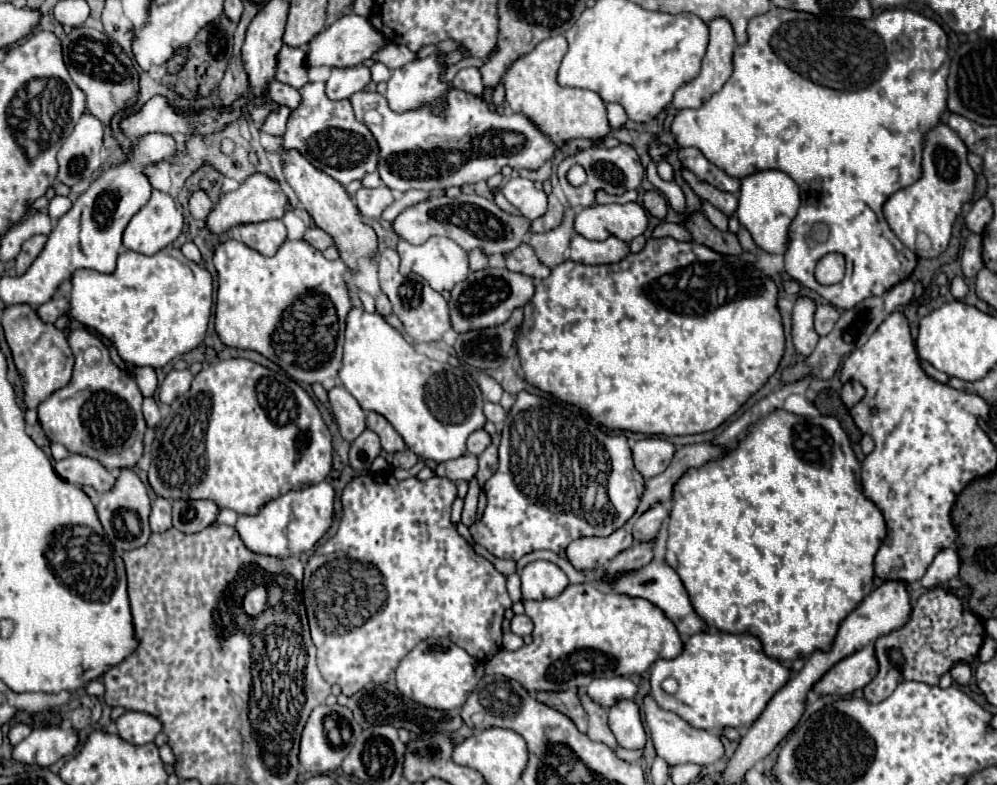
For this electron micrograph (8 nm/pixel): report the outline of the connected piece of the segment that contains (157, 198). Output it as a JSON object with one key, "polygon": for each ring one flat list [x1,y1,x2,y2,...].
{"polygon":[[158,189,152,191,150,201,130,219,128,227,124,229,124,247,142,255,154,255,160,249,172,245,176,241,176,237,182,231,182,205,172,199,168,193,162,193]]}

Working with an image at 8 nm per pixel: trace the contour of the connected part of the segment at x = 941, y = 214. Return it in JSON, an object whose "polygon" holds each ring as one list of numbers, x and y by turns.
{"polygon":[[938,125,926,135,924,159,922,159,922,179,918,183,894,193,886,205,884,215,896,237,912,249,918,257,934,259,942,255,950,243,952,225,962,211,964,203,974,193,974,171,966,159,966,145,948,125]]}

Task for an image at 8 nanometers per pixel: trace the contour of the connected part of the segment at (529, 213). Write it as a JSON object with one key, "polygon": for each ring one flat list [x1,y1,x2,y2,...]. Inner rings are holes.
{"polygon":[[514,177,502,187,502,193,530,221,542,217,546,213,546,209,548,209,546,193,536,189,530,179]]}

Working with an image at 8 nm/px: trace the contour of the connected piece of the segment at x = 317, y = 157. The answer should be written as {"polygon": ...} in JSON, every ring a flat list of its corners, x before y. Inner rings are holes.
{"polygon":[[306,83,306,87,300,89,300,95,302,105,292,111,282,145,286,149,302,151,302,155,306,155,316,169,324,171,342,185,362,181,364,175,376,171,380,155,378,143,372,147,372,133,364,123,356,121,350,101,330,101,324,93,324,83]]}

